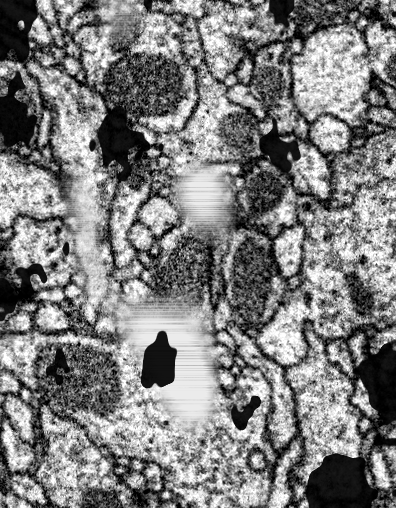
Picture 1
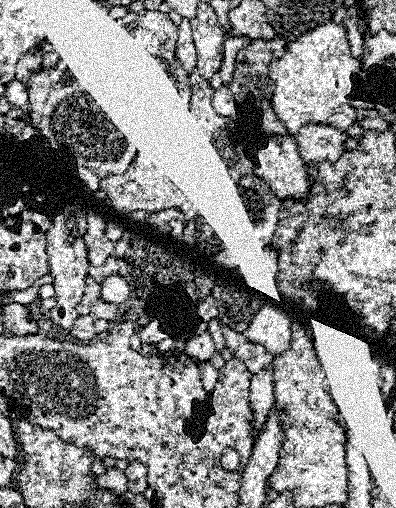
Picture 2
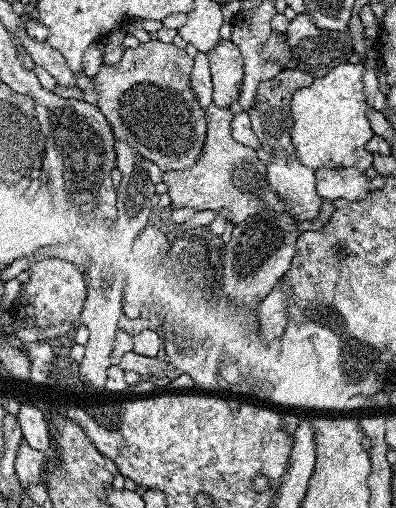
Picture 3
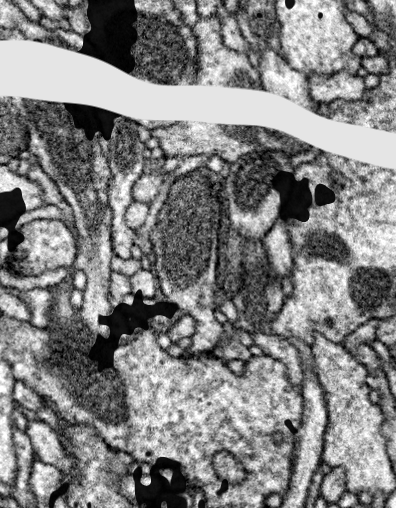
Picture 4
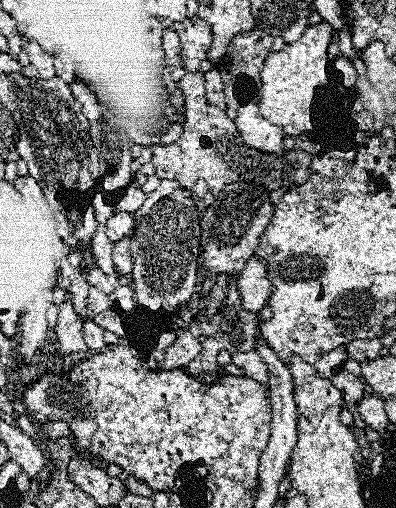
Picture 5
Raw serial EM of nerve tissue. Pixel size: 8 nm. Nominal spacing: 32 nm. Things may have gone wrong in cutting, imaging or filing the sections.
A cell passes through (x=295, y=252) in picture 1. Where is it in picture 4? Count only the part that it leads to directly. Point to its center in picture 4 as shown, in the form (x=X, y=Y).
(x=279, y=251)

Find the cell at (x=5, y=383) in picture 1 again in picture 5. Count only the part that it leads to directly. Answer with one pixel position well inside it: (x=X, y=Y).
(x=3, y=402)

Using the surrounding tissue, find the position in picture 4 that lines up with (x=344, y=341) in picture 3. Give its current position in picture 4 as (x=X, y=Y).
(x=352, y=272)

